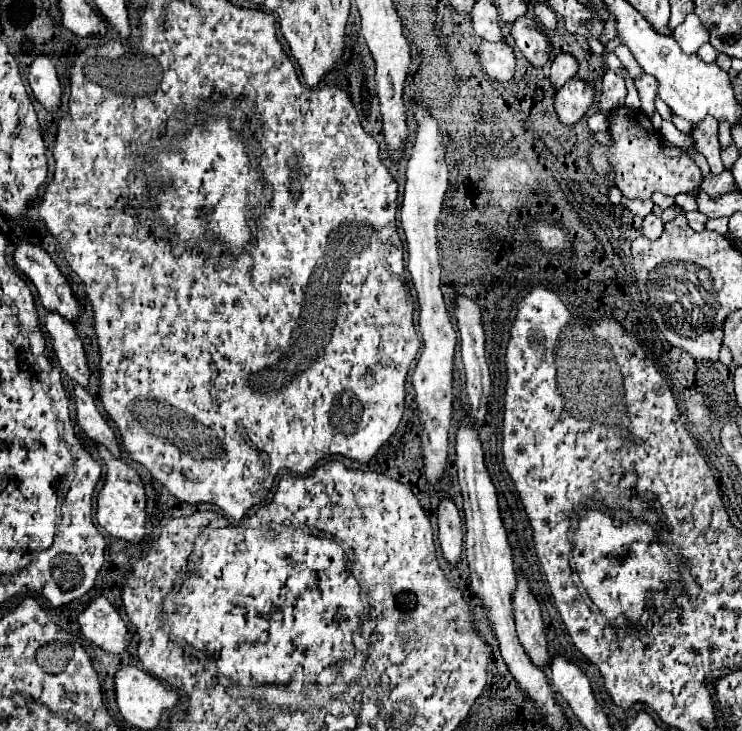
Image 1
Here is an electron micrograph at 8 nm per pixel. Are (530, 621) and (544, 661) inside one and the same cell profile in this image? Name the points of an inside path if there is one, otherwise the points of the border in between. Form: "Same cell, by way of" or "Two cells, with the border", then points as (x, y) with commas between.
Same cell, by way of (529, 641)

